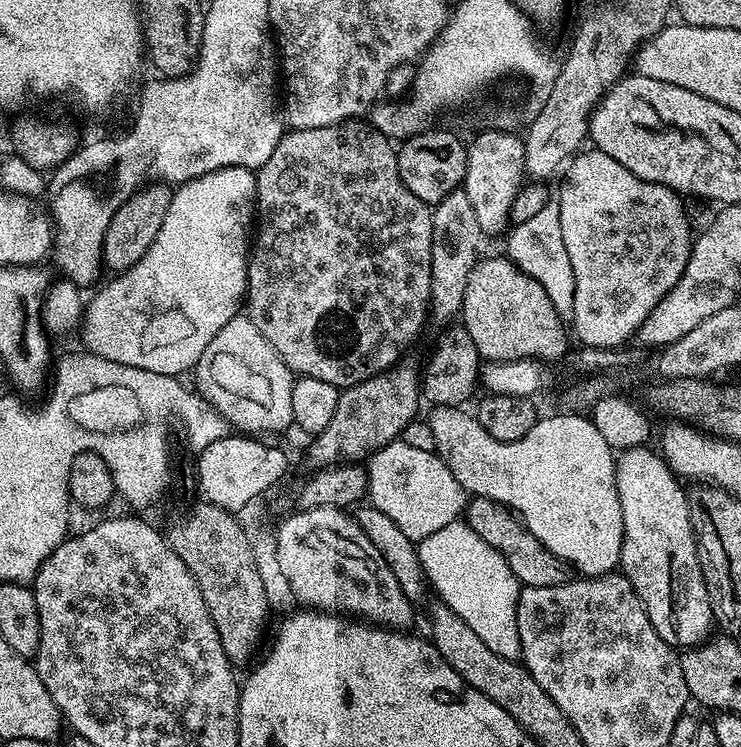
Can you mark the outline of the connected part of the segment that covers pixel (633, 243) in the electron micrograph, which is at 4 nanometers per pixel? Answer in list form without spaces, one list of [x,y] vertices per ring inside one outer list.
[[[589,148],[590,150],[583,149],[578,152],[576,156],[569,161],[564,175],[566,174],[562,186],[560,188],[559,196],[556,196],[556,201],[560,210],[560,223],[562,229],[562,235],[566,251],[568,251],[568,257],[572,262],[572,268],[575,278],[575,296],[574,306],[572,312],[572,330],[580,338],[579,343],[581,345],[600,348],[614,348],[619,349],[635,337],[638,329],[641,328],[642,322],[646,320],[650,313],[658,305],[662,298],[675,286],[680,280],[684,270],[689,262],[689,256],[691,254],[694,232],[690,230],[690,222],[686,216],[683,197],[673,191],[672,188],[666,187],[660,183],[646,182],[644,179],[638,178],[634,173],[626,167],[622,166],[620,162],[611,158],[610,155],[597,148]]]

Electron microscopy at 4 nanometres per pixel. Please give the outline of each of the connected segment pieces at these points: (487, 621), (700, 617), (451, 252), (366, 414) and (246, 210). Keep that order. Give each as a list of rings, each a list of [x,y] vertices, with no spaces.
[[[463,519],[442,526],[430,538],[419,541],[418,558],[424,567],[425,577],[431,591],[438,595],[439,603],[447,605],[494,654],[507,660],[519,661],[520,639],[518,638],[518,598],[522,587],[514,578],[506,558],[482,542],[478,534]]]
[[[648,446],[627,448],[619,453],[616,461],[616,485],[618,486],[618,496],[622,502],[622,522],[624,523],[624,541],[622,542],[622,554],[620,555],[619,563],[622,574],[634,586],[634,590],[638,594],[638,598],[642,602],[642,606],[654,626],[654,630],[658,630],[658,634],[662,639],[671,648],[677,650],[695,649],[697,646],[703,644],[705,640],[709,639],[710,633],[714,628],[714,617],[712,615],[710,594],[706,590],[706,578],[702,574],[702,566],[700,565],[700,547],[696,544],[696,535],[690,522],[690,510],[688,509],[688,497],[686,495],[685,485],[669,470],[668,464],[665,463],[664,457],[660,455],[659,451],[652,449],[651,452]]]
[[[462,188],[451,192],[433,207],[431,240],[431,298],[430,312],[433,317],[448,320],[461,313],[466,285],[473,267],[480,258],[478,250],[484,233],[475,217],[474,206]]]
[[[401,362],[395,368],[379,376],[358,382],[343,389],[338,398],[338,410],[330,418],[326,430],[311,437],[312,445],[308,448],[308,460],[317,469],[349,462],[364,462],[373,452],[382,446],[400,439],[402,430],[411,420],[417,419],[416,412],[422,405],[422,376],[412,364]]]
[[[230,166],[179,185],[172,193],[170,210],[166,210],[162,230],[158,230],[150,250],[130,270],[113,275],[105,288],[97,287],[92,301],[87,301],[82,323],[83,347],[110,362],[154,370],[154,374],[180,378],[183,372],[191,373],[206,346],[214,342],[214,334],[234,319],[245,303],[250,237],[257,212],[256,172],[251,168]]]

